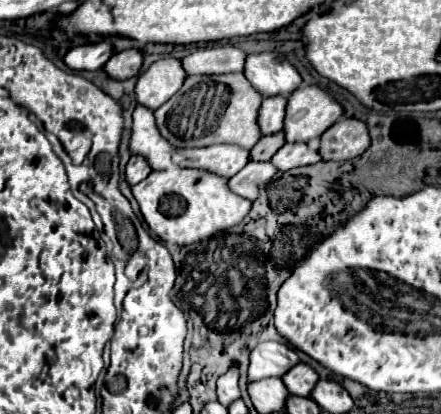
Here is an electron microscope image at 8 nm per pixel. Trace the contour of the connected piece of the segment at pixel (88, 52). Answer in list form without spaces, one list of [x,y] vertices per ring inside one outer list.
[[[99,42],[99,44],[87,44],[87,46],[77,46],[69,50],[63,58],[67,68],[71,70],[99,70],[113,54],[113,46],[109,42]]]

